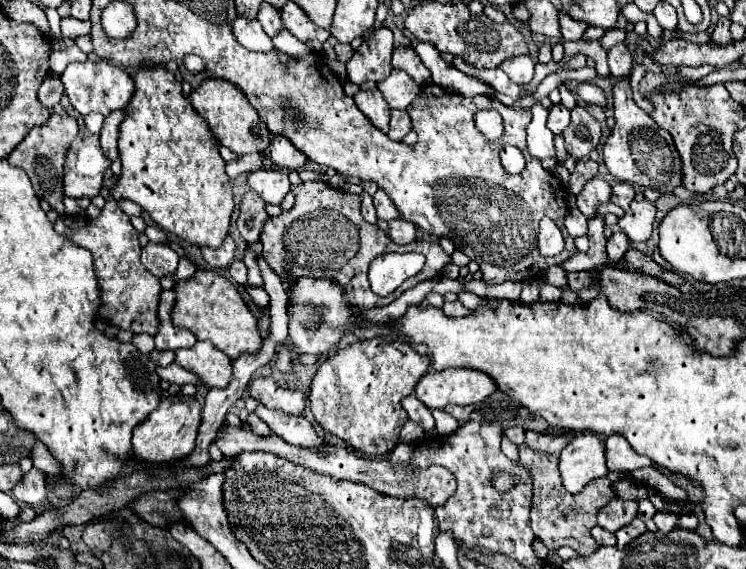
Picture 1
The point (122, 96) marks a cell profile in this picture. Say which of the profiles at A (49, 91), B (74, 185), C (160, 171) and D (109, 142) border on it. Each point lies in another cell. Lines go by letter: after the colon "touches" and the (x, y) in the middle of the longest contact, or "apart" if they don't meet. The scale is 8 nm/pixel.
A: touches (62, 85)
B: touches (72, 105)
C: touches (132, 92)
D: touches (113, 111)

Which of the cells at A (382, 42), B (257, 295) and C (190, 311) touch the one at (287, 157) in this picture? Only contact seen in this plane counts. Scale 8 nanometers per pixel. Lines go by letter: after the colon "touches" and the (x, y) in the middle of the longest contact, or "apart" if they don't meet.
A: apart
B: apart
C: apart

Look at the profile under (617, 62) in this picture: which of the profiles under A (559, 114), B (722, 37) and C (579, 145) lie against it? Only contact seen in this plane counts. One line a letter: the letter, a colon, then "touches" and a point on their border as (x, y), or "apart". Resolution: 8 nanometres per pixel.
A: apart
B: apart
C: apart

